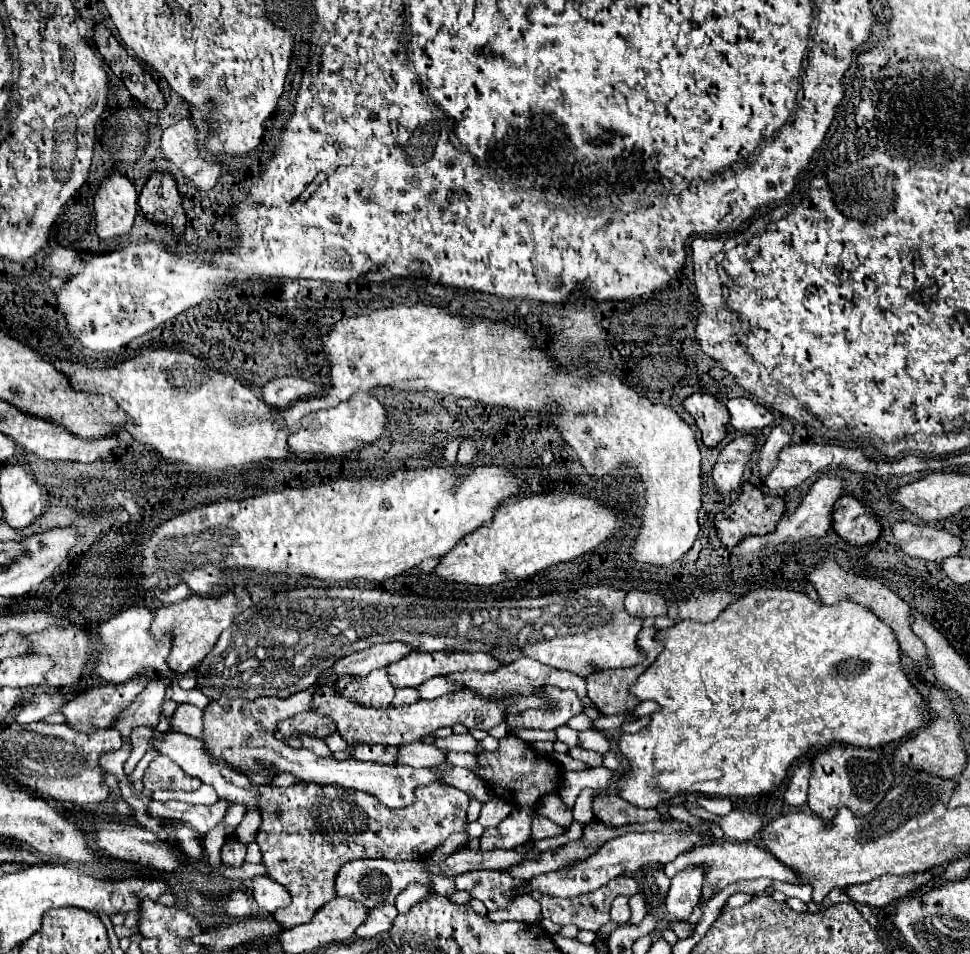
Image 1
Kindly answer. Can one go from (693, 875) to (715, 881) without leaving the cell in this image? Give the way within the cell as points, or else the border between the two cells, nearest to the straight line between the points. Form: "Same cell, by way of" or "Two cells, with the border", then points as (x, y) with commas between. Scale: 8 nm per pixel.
Two cells, with the border (682, 870), (689, 865), (704, 865), (708, 867), (700, 901), (694, 906), (689, 918), (684, 921)

